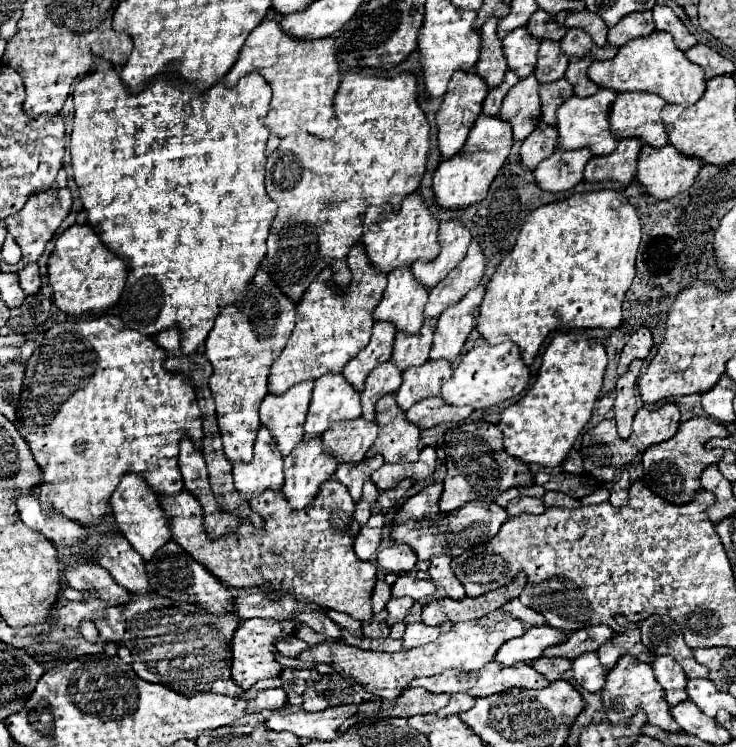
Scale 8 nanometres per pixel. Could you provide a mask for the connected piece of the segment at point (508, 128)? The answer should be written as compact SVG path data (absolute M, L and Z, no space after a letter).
M482 114L476 124L472 126L464 148L454 154L452 158L444 158L434 172L434 194L436 202L442 208L460 208L476 204L488 192L488 186L500 172L502 164L506 162L510 148L512 148L512 124L502 120L500 116L486 116Z

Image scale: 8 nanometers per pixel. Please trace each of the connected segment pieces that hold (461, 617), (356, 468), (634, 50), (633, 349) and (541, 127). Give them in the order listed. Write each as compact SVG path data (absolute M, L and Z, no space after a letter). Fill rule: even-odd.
M518 572L516 578L498 588L492 590L488 594L476 596L476 598L462 598L462 600L452 600L452 598L440 598L440 600L432 600L422 608L422 622L426 626L440 626L444 622L468 622L468 620L478 620L482 616L486 616L488 612L500 608L504 602L518 598L522 588L526 584L526 574Z
M382 456L364 458L356 464L338 464L334 476L350 490L350 496L354 498L354 502L358 502L362 494L362 484L370 478L372 470L378 470L382 464L384 464Z
M654 30L650 36L634 38L618 48L618 54L612 60L594 60L588 68L588 78L598 86L612 88L616 92L652 92L662 96L670 104L692 106L702 98L706 90L704 72L694 62L688 62L682 50L674 46L672 34Z
M640 326L640 330L636 330L630 336L630 340L626 342L626 346L624 346L622 354L620 354L618 374L624 374L634 358L646 358L650 348L652 348L652 334L646 330L646 326Z
M540 122L534 132L522 142L520 148L520 160L528 170L534 170L540 160L548 158L558 144L558 130L556 126Z

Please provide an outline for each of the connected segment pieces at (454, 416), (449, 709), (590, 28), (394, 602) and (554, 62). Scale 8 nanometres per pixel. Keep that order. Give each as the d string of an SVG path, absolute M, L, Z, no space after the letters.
M432 396L416 402L406 412L406 418L420 428L430 428L442 422L460 422L468 418L470 412L472 412L470 406L450 406L444 402L442 396Z
M454 694L448 702L448 706L444 706L442 710L438 710L438 716L450 716L450 714L460 714L466 712L474 706L474 698L466 696L466 694Z
M562 10L560 14L556 14L556 20L560 24L564 24L566 28L582 28L582 30L586 30L598 46L606 44L608 26L598 14L592 14L590 10L582 10L582 12Z
M390 598L388 604L386 604L386 612L388 612L386 622L388 622L388 626L404 620L404 616L412 608L412 604L414 604L412 598Z
M544 38L540 42L538 62L534 68L534 76L538 78L538 82L554 82L564 76L566 68L568 68L568 56L562 52L560 42Z

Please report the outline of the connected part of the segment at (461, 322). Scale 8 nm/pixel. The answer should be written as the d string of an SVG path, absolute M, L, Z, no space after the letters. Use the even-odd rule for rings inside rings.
M476 286L460 302L448 306L442 312L442 316L438 318L434 344L430 350L432 360L436 358L454 360L462 352L462 346L474 326L474 314L482 304L484 292L486 292L484 286Z

